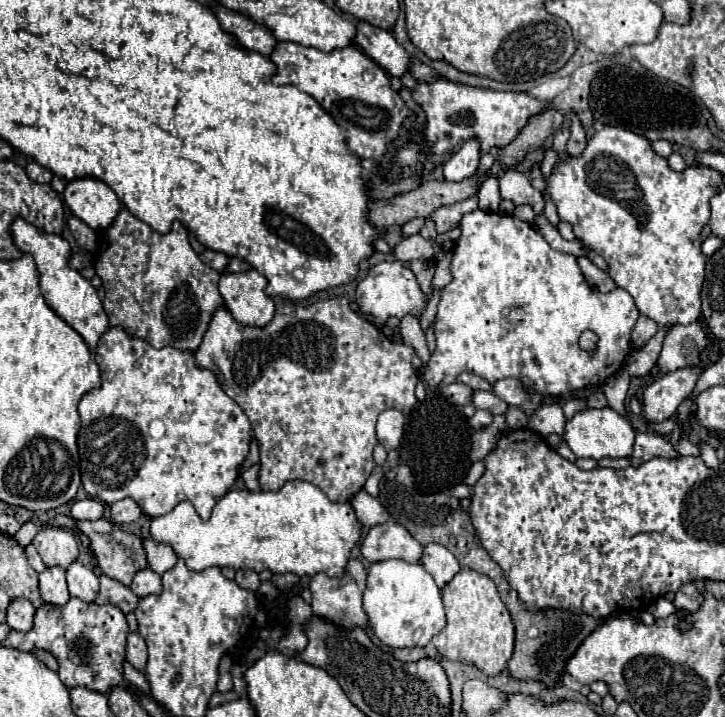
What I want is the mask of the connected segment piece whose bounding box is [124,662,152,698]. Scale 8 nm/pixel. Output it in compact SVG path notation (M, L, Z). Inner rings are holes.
M124 662L124 680L126 680L128 684L136 686L142 694L148 694L148 696L152 698L152 694L150 694L150 684L148 684L146 676L144 676L140 670L136 670L134 666L130 666L128 662Z

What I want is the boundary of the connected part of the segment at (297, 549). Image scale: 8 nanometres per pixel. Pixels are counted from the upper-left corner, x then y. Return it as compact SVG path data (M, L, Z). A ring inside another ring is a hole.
M288 480L276 492L230 490L214 506L212 516L208 520L202 520L190 502L180 502L172 512L152 520L150 534L156 542L172 544L176 554L182 556L186 566L194 572L200 572L210 566L230 566L234 570L250 568L254 572L262 572L264 568L268 568L274 574L292 572L298 576L314 576L318 572L324 572L330 578L338 578L342 576L342 572L346 572L346 564L352 558L352 550L360 540L362 524L350 502L330 502L326 494L314 484L304 480Z

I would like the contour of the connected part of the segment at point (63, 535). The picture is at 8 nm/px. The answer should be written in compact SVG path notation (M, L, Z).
M44 528L34 536L32 544L42 556L46 566L68 568L78 556L78 542L74 532L70 530Z

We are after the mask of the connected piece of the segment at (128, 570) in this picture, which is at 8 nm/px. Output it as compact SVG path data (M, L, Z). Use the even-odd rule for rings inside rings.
M100 518L100 520L76 520L74 524L90 540L90 550L94 554L94 572L98 576L106 574L110 578L120 580L124 586L128 586L132 582L132 576L138 570L144 570L148 566L146 550L142 546L142 538L140 536L120 530L116 524L112 524L106 518Z

